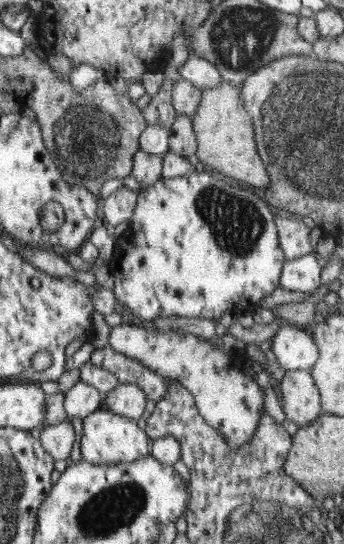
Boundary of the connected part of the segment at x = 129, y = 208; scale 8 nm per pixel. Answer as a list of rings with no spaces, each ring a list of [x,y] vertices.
[[[123,186],[107,199],[102,200],[105,222],[111,223],[114,227],[121,222],[130,222],[135,206],[137,206],[138,194],[137,191],[129,190]]]

